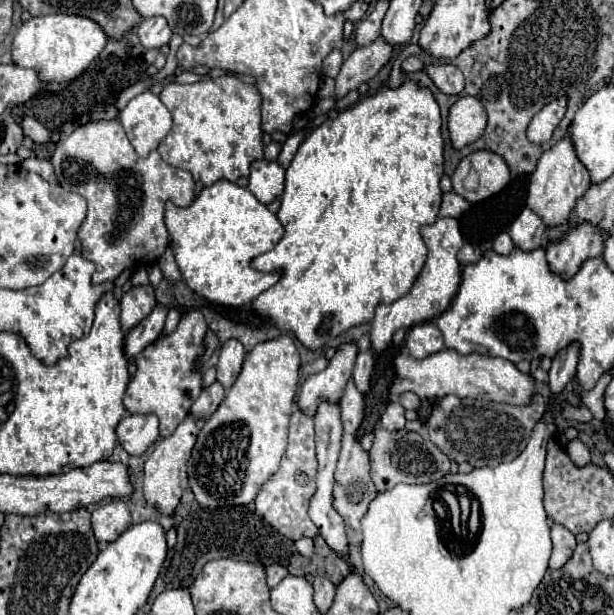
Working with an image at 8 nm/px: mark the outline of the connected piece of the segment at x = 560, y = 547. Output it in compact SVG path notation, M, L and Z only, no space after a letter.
M554 524L552 542L554 542L554 550L552 550L552 558L550 558L550 568L562 568L574 552L574 546L576 546L574 534L570 530L566 530L564 526Z

